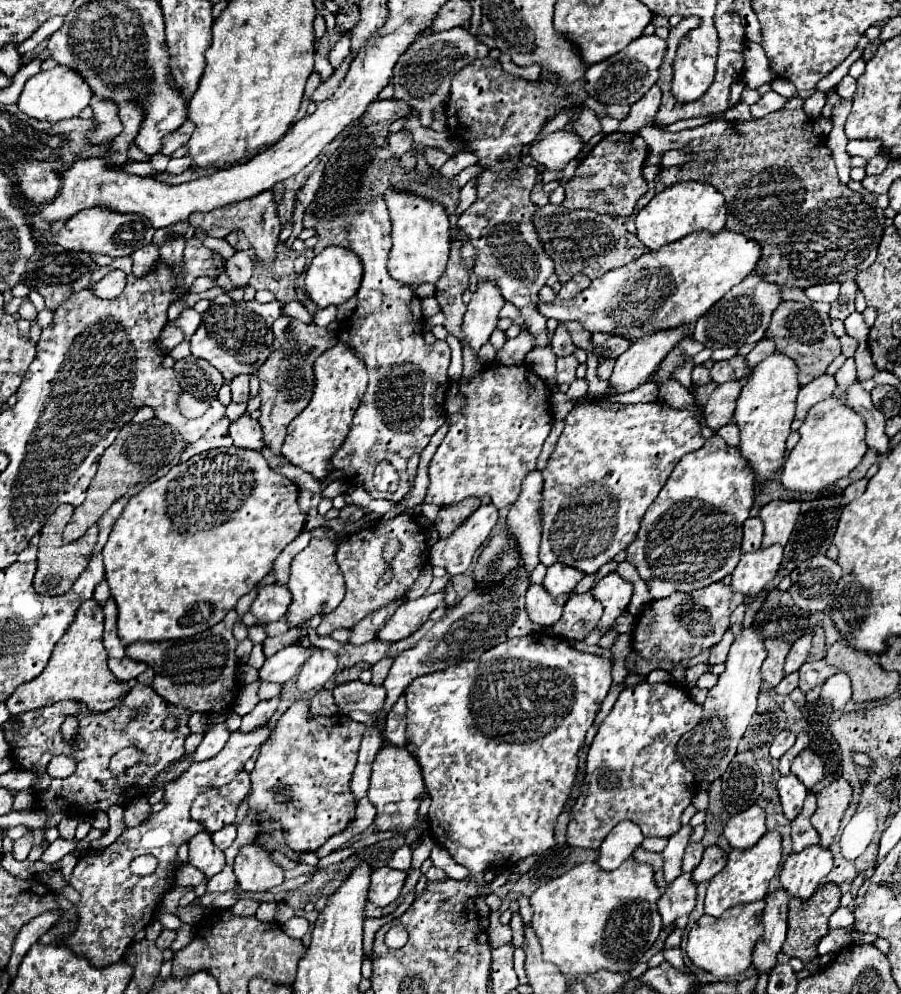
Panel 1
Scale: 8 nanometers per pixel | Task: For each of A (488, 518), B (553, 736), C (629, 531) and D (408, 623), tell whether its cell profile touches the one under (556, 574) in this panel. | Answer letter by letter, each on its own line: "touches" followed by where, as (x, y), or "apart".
A: apart
B: apart
C: touches (568, 565)
D: apart

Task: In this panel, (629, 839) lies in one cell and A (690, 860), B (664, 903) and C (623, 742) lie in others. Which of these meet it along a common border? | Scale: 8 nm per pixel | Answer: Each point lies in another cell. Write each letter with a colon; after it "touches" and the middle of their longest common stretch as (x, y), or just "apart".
A: apart
B: apart
C: touches (618, 823)

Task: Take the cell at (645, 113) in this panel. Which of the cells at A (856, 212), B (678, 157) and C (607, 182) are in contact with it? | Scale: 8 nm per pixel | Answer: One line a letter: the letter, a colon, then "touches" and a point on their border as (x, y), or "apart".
A: touches (643, 126)
B: apart
C: touches (627, 132)

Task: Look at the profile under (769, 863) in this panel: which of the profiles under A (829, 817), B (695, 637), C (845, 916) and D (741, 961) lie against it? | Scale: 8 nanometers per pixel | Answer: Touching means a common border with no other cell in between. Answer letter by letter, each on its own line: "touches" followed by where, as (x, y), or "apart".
A: apart
B: apart
C: apart
D: touches (732, 906)

